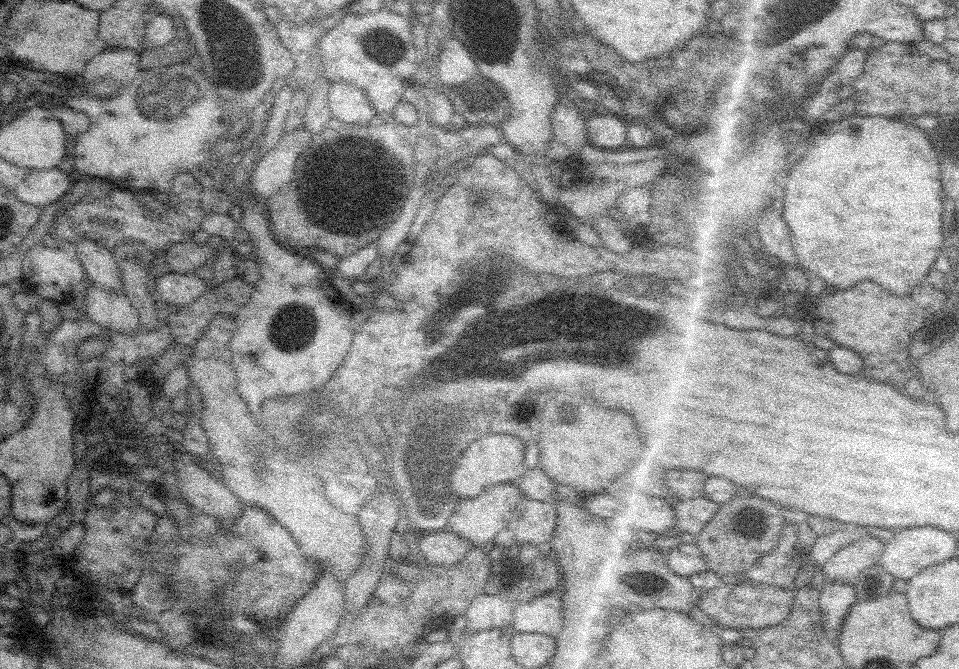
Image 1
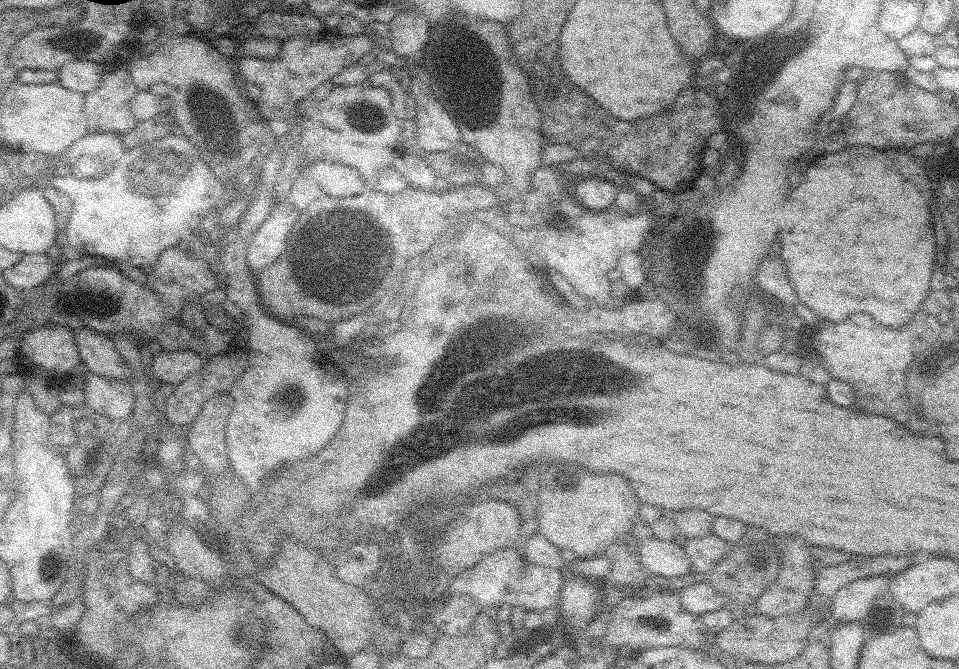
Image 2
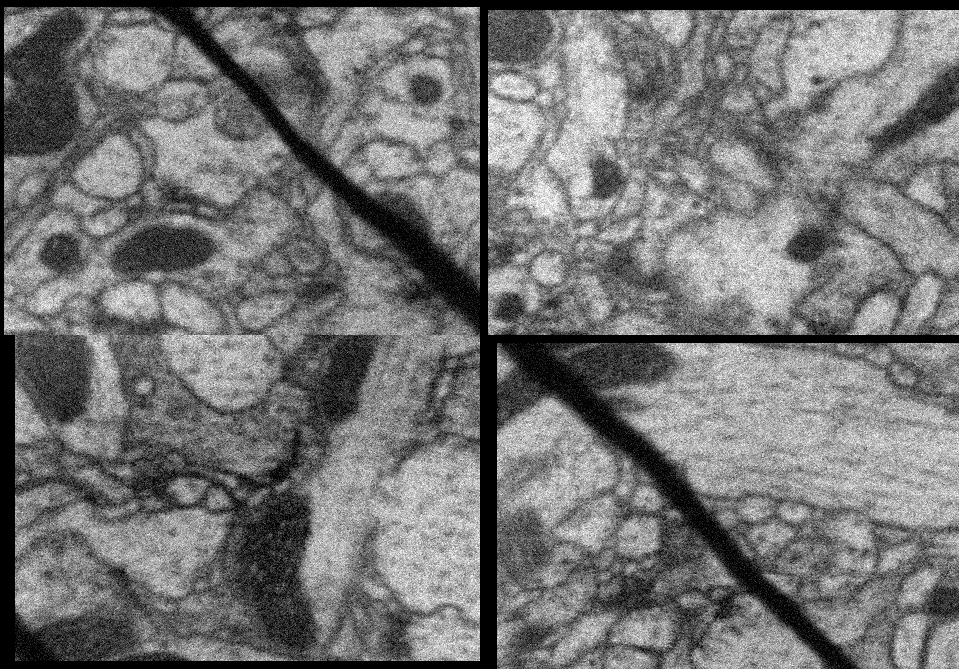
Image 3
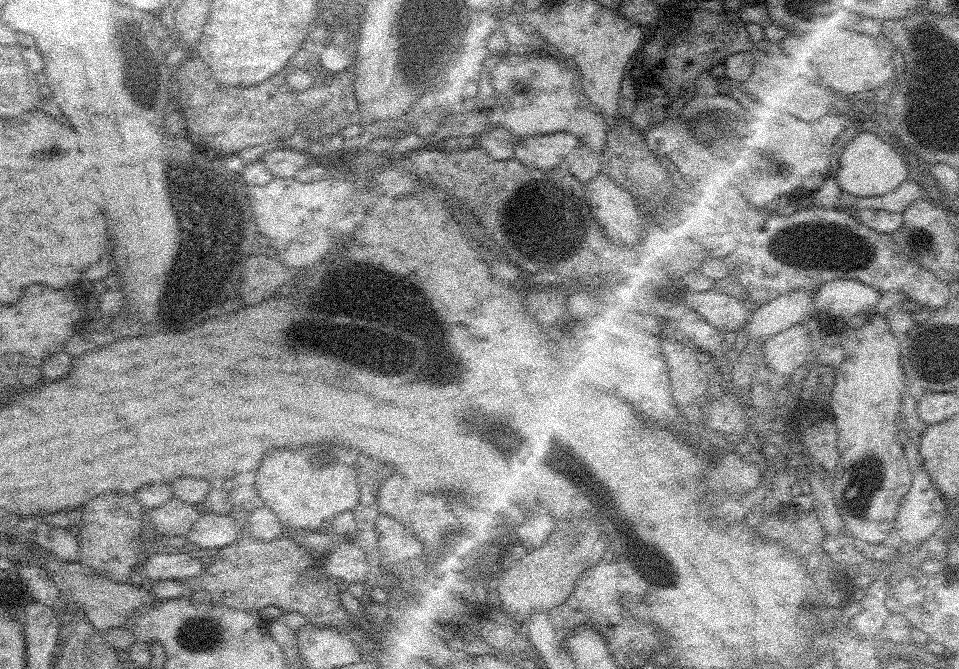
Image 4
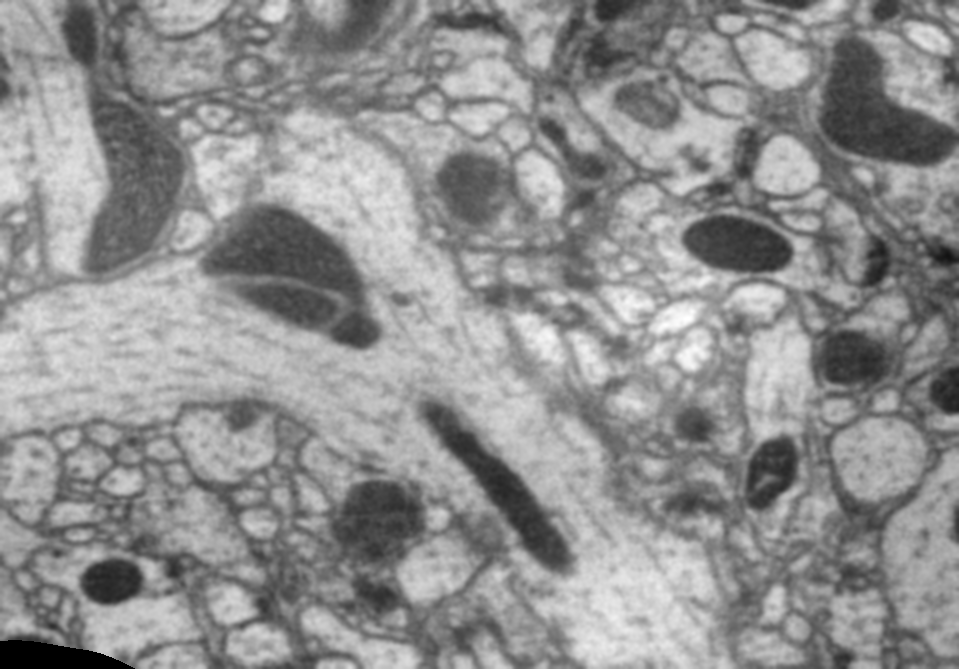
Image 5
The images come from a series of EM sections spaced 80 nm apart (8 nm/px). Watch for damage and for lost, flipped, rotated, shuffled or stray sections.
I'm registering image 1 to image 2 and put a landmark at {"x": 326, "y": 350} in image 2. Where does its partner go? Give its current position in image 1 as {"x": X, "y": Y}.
{"x": 334, "y": 279}

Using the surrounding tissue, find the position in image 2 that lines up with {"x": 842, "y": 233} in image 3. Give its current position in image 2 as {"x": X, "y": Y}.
{"x": 280, "y": 616}

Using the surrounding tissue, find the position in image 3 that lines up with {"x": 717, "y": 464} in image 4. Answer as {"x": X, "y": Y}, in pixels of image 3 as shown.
{"x": 744, "y": 140}

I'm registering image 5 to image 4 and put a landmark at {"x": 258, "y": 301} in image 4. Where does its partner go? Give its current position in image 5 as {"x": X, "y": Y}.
{"x": 185, "y": 252}

